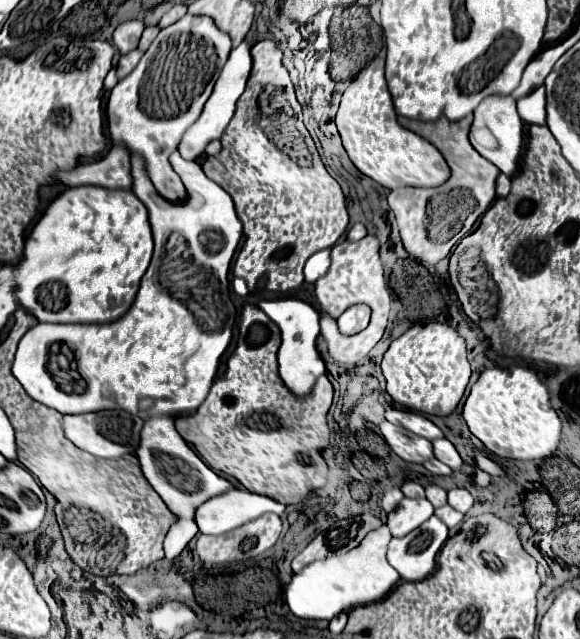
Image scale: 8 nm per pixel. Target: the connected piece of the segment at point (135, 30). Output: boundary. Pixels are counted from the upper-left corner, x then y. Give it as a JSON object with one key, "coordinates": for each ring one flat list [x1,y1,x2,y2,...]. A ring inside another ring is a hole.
{"coordinates":[[126,21,126,23,116,27,116,31,114,31,114,45,124,55,124,53,128,53,128,51,138,47,142,31,144,31,144,23,140,23,140,21]]}

